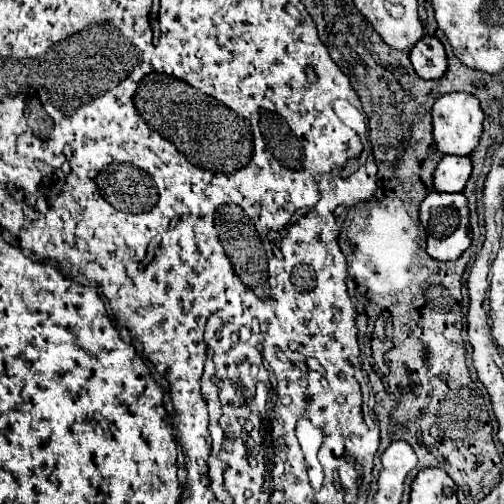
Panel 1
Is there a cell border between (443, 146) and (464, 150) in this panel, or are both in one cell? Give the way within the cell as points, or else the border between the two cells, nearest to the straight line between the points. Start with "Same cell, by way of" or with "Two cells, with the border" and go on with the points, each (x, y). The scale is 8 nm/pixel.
Same cell, by way of (455, 144)

